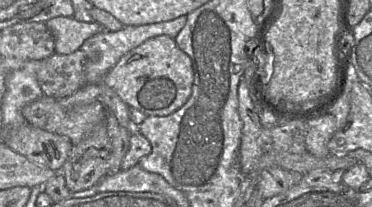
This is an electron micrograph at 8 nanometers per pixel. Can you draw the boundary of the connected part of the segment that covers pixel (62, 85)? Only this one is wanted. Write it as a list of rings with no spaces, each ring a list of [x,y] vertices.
[[[86,52],[53,53],[40,61],[37,81],[45,96],[60,99],[69,96],[87,84],[85,80]]]

